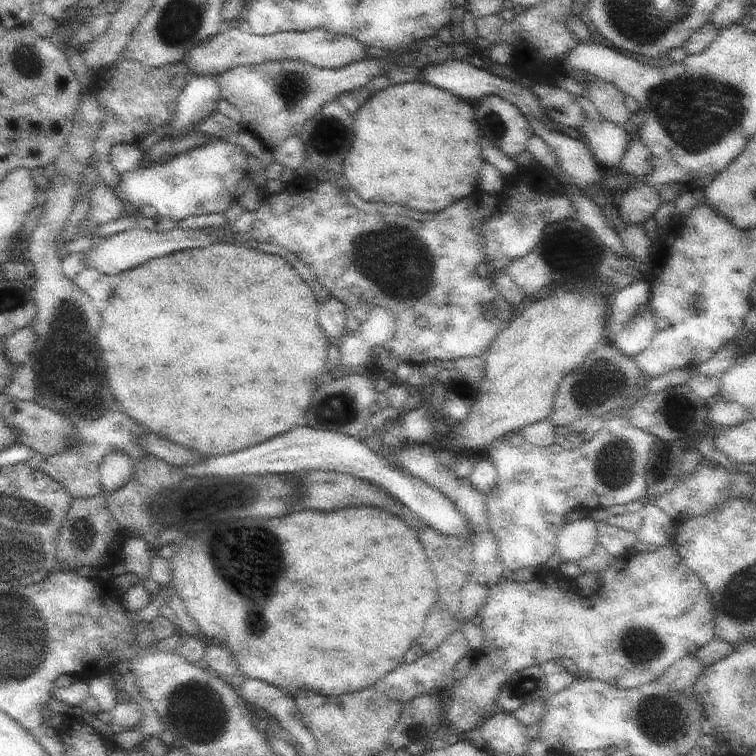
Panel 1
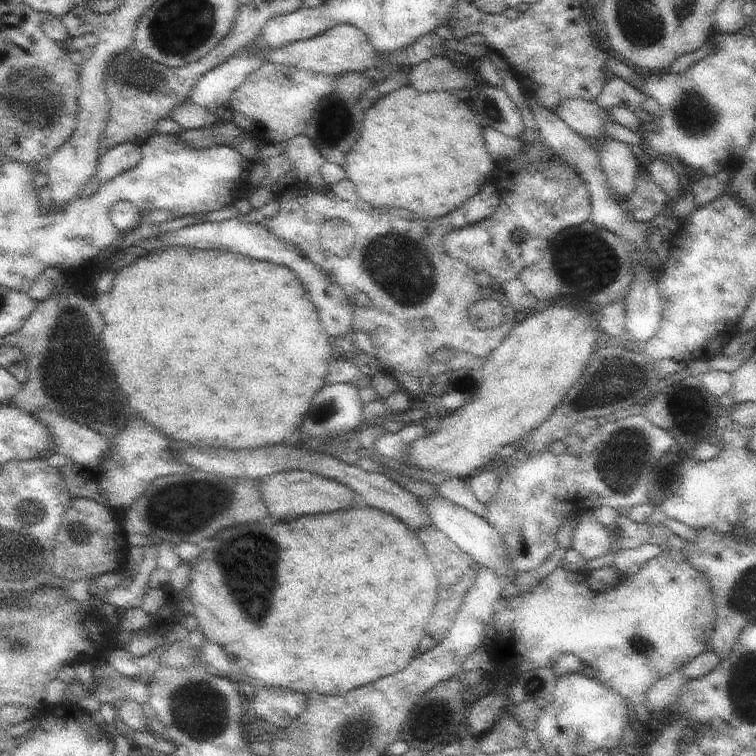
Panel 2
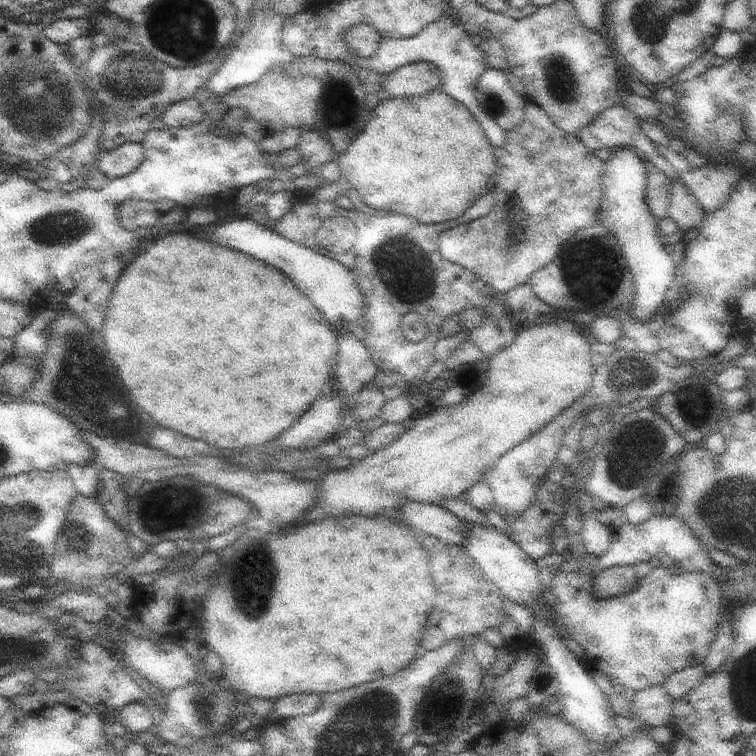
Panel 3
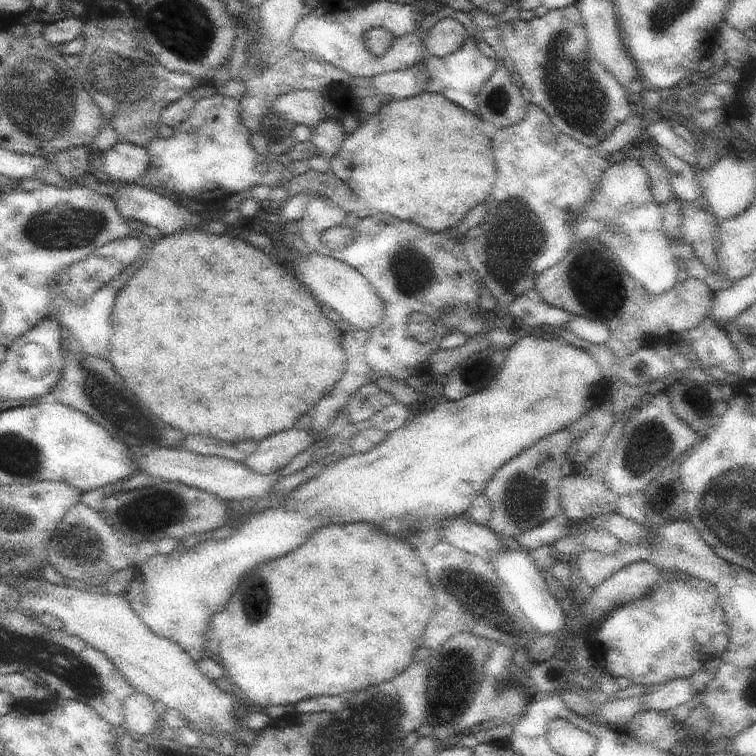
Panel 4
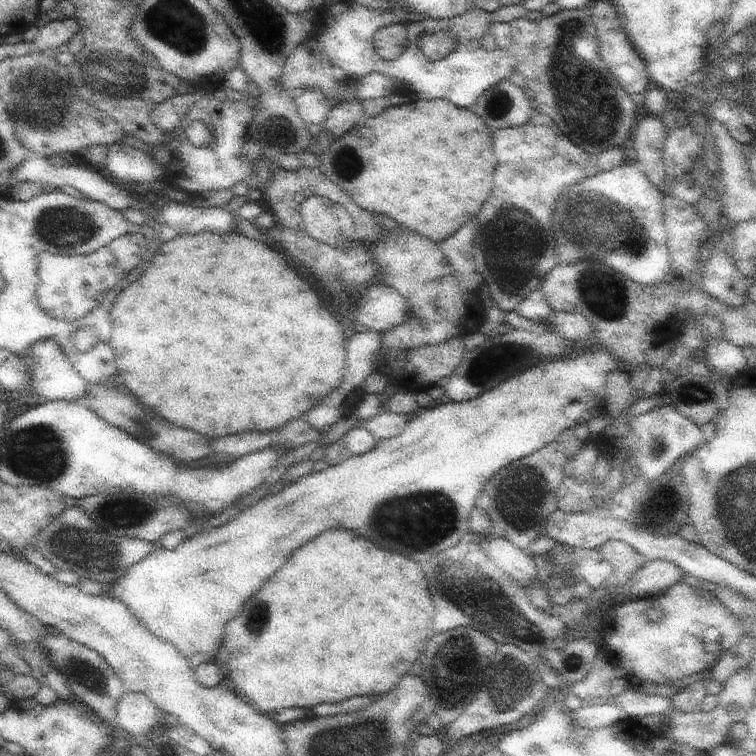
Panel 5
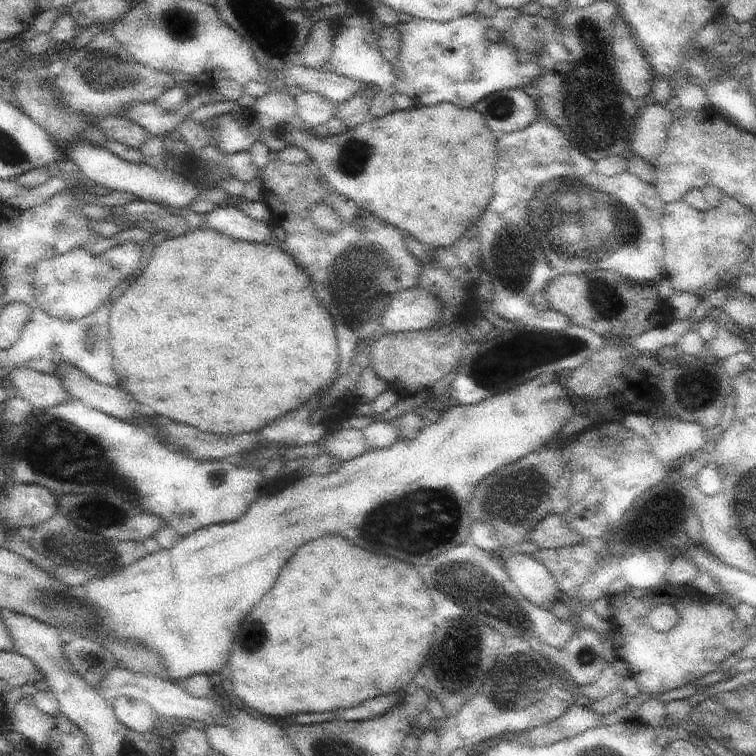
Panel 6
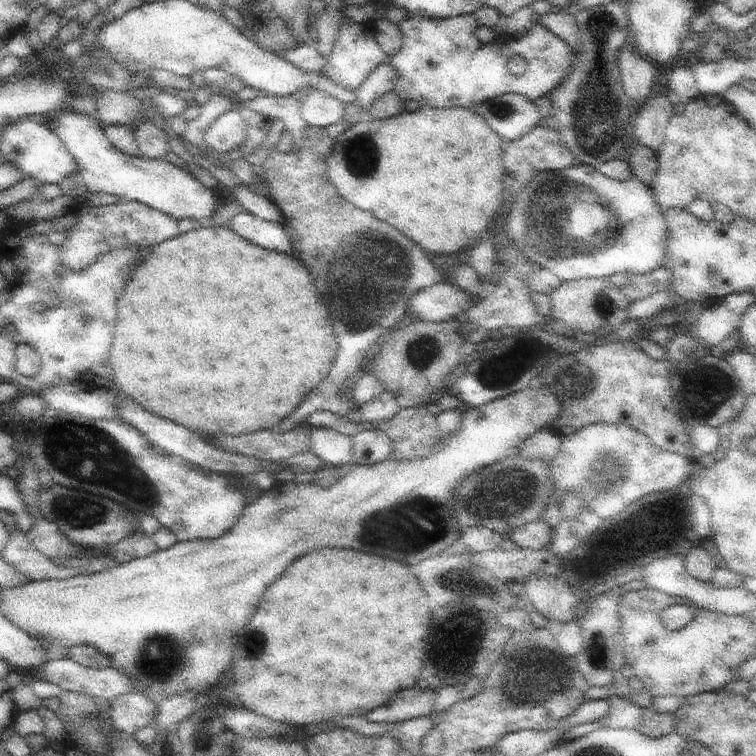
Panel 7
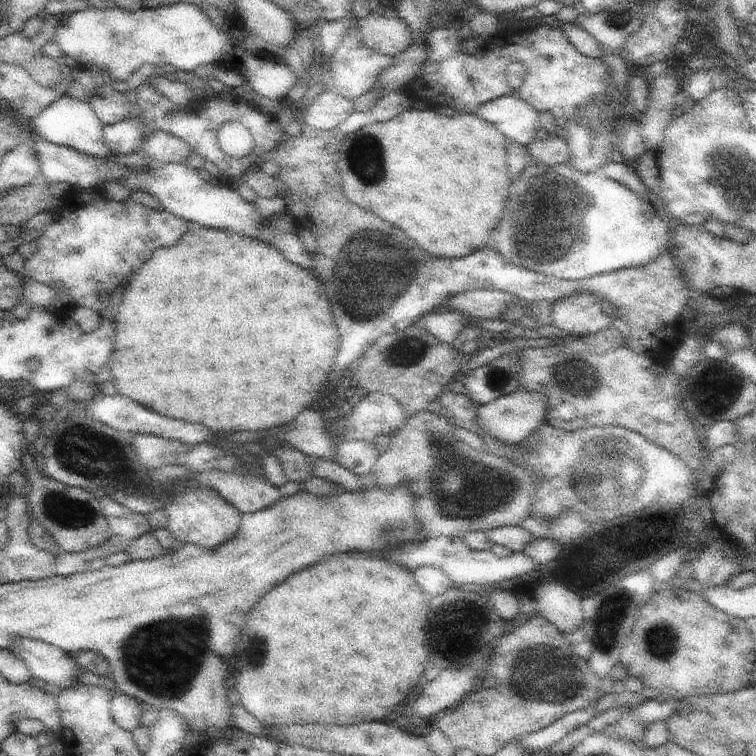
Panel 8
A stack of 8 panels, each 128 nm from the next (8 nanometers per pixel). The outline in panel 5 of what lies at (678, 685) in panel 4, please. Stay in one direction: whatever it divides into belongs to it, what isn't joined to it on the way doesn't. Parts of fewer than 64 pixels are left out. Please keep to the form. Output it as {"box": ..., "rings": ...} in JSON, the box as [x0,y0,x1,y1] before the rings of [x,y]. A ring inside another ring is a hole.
{"box":[610,688,676,718],"rings":[[[630,688],[619,695],[614,695],[610,701],[619,705],[630,718],[635,718],[670,712],[673,708],[672,699],[675,696],[676,694],[671,698],[648,695],[646,692]]]}

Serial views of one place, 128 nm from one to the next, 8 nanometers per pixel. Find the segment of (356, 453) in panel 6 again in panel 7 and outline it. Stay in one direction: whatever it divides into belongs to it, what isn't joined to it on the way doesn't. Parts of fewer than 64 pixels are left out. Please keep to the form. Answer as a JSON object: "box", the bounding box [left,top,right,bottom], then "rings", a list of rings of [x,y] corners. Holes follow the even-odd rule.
{"box":[309,427,353,468],"rings":[[[309,427],[311,453],[318,456],[324,463],[338,468],[351,464],[353,450],[351,436],[340,434],[332,428]]]}

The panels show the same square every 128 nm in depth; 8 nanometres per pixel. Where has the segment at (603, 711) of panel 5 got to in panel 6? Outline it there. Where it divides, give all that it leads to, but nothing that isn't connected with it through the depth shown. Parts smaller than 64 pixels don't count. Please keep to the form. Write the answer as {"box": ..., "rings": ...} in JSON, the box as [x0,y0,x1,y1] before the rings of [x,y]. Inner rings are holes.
{"box":[522,704,602,747],"rings":[[[574,704],[564,716],[544,726],[527,730],[522,734],[523,738],[532,747],[550,746],[561,740],[583,733],[589,728],[598,726],[598,724],[602,724],[600,717],[601,715],[596,714],[588,707]]]}

